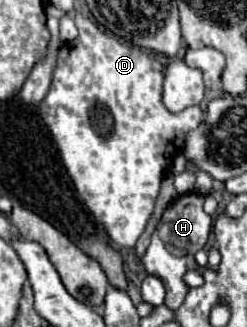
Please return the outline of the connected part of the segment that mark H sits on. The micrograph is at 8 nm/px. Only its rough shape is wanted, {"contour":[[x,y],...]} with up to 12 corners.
{"contour":[[205,195],[177,197],[163,213],[143,255],[147,273],[167,289],[177,311],[189,293],[213,217]]}

